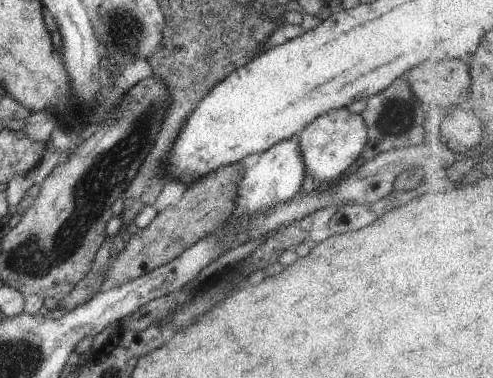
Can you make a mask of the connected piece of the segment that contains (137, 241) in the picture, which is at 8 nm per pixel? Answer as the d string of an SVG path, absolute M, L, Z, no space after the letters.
M236 163L223 165L188 185L178 204L162 210L148 226L128 240L124 249L111 260L105 280L114 279L119 286L127 284L175 260L196 242L222 229L235 208L237 185L245 170L239 169Z

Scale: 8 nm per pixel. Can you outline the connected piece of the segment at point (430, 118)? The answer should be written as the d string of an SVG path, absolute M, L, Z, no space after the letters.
M406 76L394 80L384 91L366 98L366 109L362 112L367 127L367 142L362 157L368 161L378 154L403 147L412 147L427 142L430 131L439 120L413 94Z

